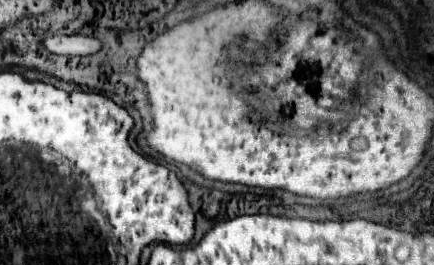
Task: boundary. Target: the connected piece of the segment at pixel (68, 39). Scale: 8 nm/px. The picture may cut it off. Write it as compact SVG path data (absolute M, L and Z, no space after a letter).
M52 36L52 38L46 38L42 46L54 54L86 56L86 54L92 54L90 52L92 48L94 52L100 50L100 40L90 38L90 36Z

